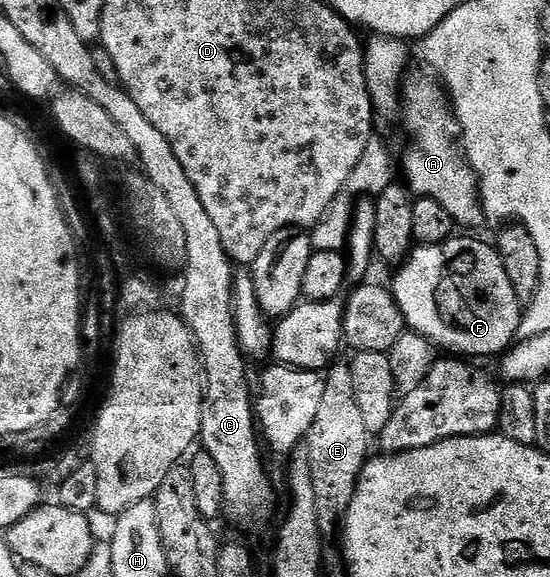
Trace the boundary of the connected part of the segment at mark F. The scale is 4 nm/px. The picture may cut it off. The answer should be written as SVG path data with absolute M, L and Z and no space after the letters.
M455 236L435 246L418 246L410 257L397 267L395 274L398 275L392 283L394 302L402 313L402 319L413 333L424 336L433 342L435 347L442 349L443 346L446 352L454 356L469 356L474 360L482 360L478 358L485 354L501 355L509 350L518 338L524 304L516 296L516 288L512 288L512 280L508 280L508 272L504 272L504 264L491 243L489 246L478 238Z

